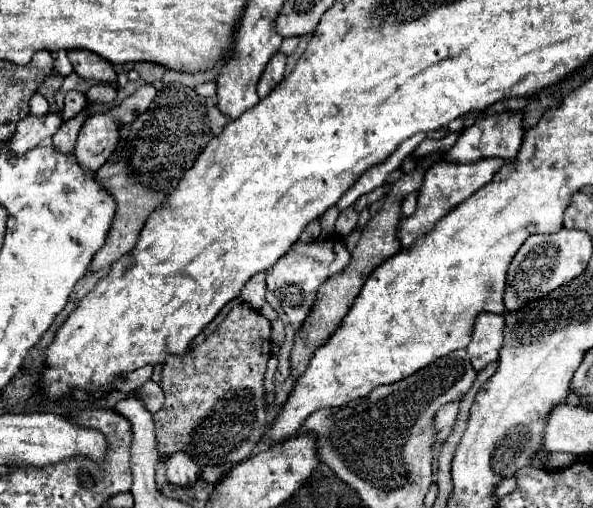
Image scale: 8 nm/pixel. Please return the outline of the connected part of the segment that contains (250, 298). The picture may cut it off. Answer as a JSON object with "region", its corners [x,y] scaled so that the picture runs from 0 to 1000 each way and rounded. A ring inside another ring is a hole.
{"region":[[[447,537],[427,541],[406,573],[406,589],[427,608],[437,608],[447,596]]]}

